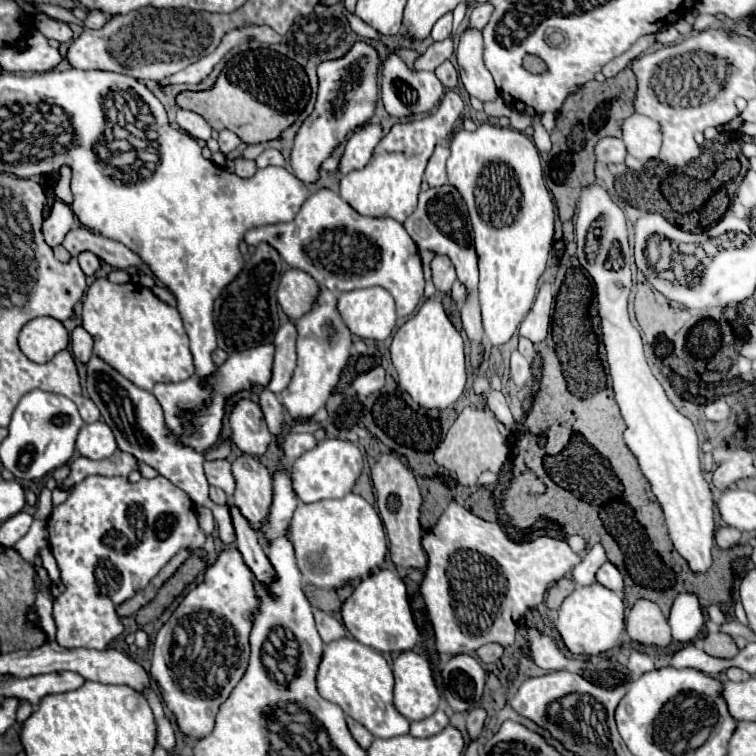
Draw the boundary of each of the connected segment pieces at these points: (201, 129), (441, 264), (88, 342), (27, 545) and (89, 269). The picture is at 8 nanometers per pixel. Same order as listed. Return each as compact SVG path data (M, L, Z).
M177 110L177 124L193 138L201 138L201 140L211 138L211 126L191 110Z
M435 256L431 260L431 272L433 272L433 284L439 292L447 294L453 286L453 282L457 280L457 274L455 274L455 268L451 266L449 258L447 256Z
M77 326L71 332L71 352L83 364L87 364L87 360L93 354L93 338L91 334L87 334L87 330L83 330L83 326Z
M35 520L31 524L31 530L13 546L27 562L35 564L35 554L47 546L47 524L43 520Z
M85 250L83 254L79 254L79 266L81 266L81 270L87 274L87 276L93 276L95 272L97 272L97 268L99 268L99 258L95 256L95 254L91 254L89 250Z

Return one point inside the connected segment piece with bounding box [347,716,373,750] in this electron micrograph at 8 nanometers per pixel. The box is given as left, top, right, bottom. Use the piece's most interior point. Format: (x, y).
(360, 733)

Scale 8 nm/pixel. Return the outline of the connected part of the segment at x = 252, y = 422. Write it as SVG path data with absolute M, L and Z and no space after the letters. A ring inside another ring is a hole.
M247 398L235 402L229 414L229 422L233 430L233 442L239 446L241 452L257 458L265 454L273 436L267 430L263 412L257 402L251 402Z

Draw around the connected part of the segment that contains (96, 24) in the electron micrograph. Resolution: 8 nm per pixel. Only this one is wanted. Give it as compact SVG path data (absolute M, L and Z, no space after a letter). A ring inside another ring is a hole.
M91 10L91 12L87 14L85 28L93 28L93 30L97 30L97 28L101 28L105 22L107 22L107 16L105 16L105 14L101 14L99 10Z

